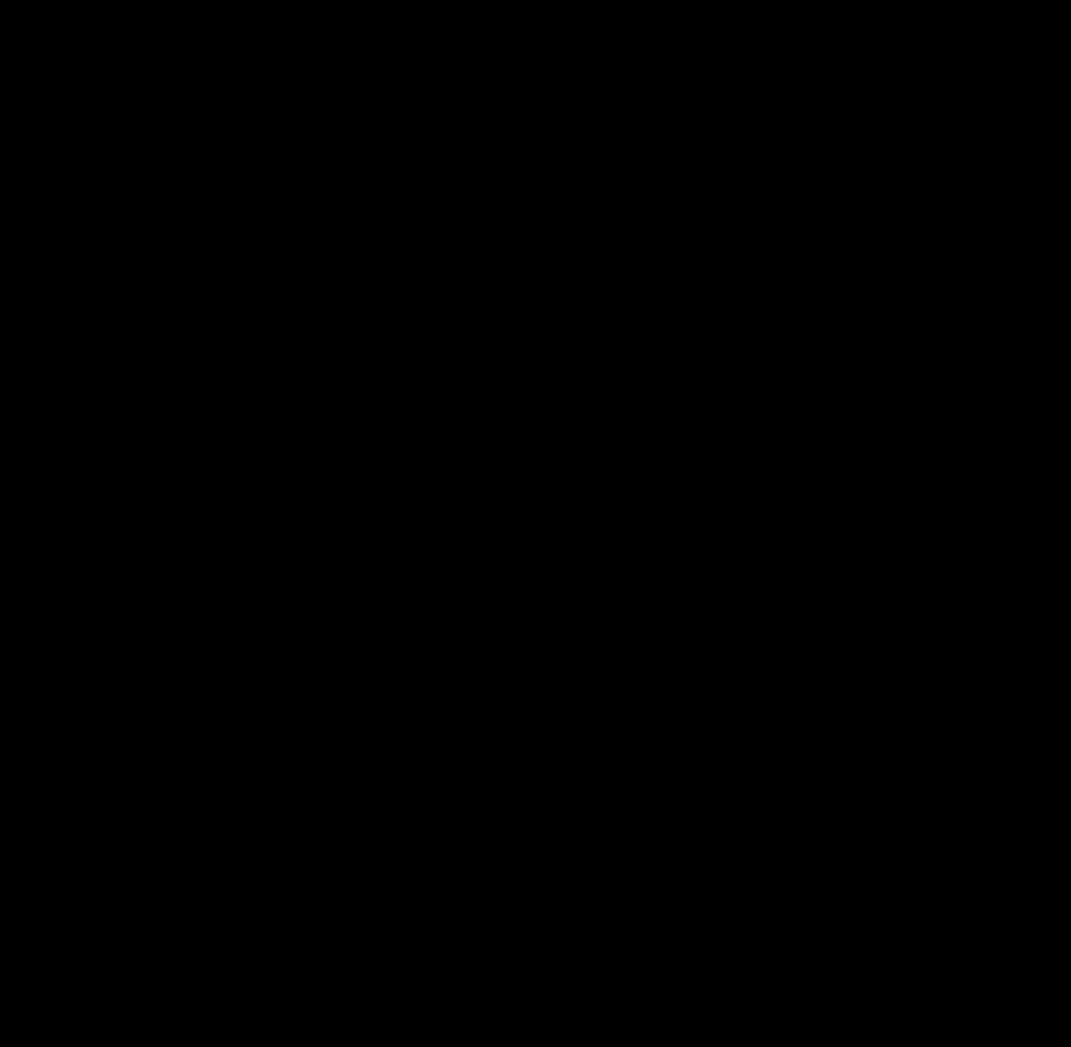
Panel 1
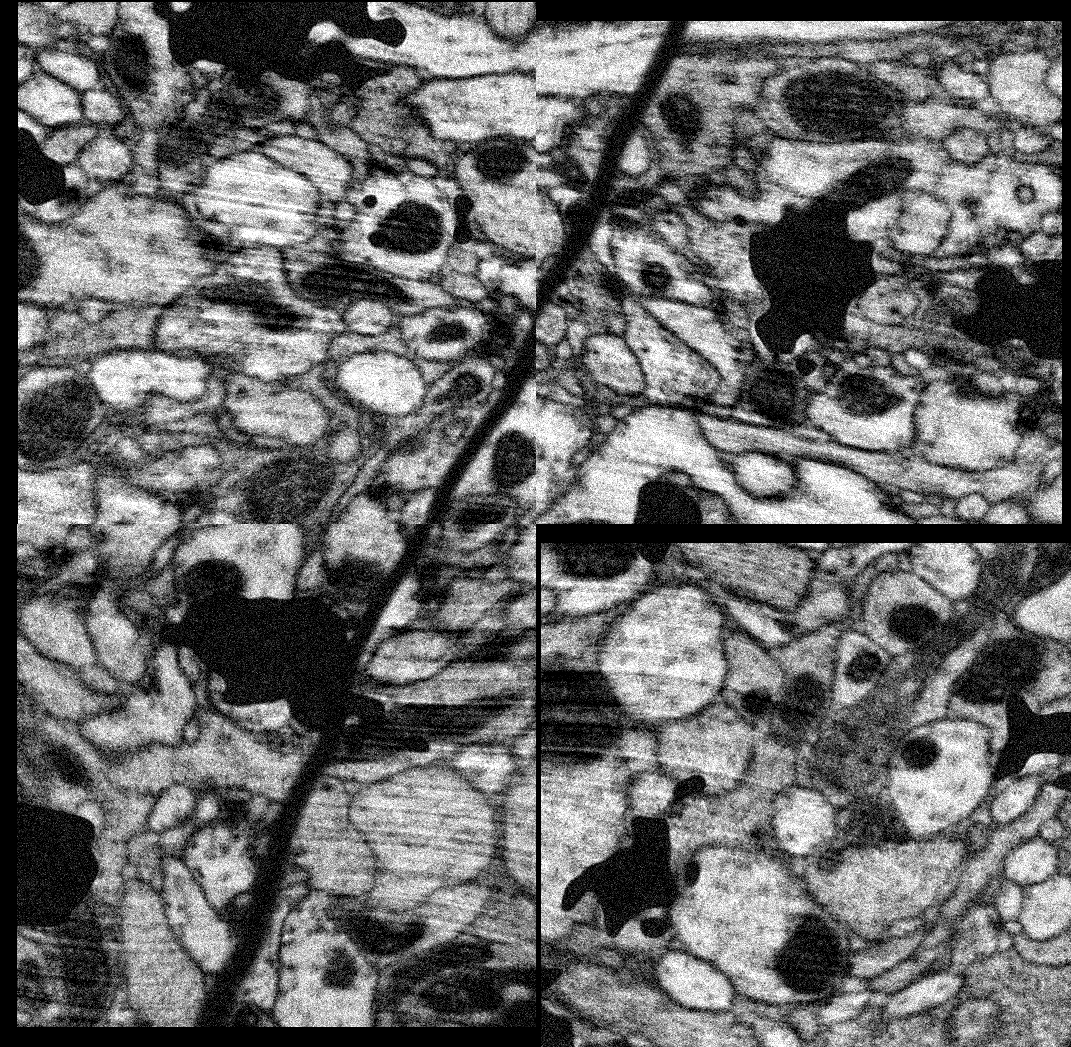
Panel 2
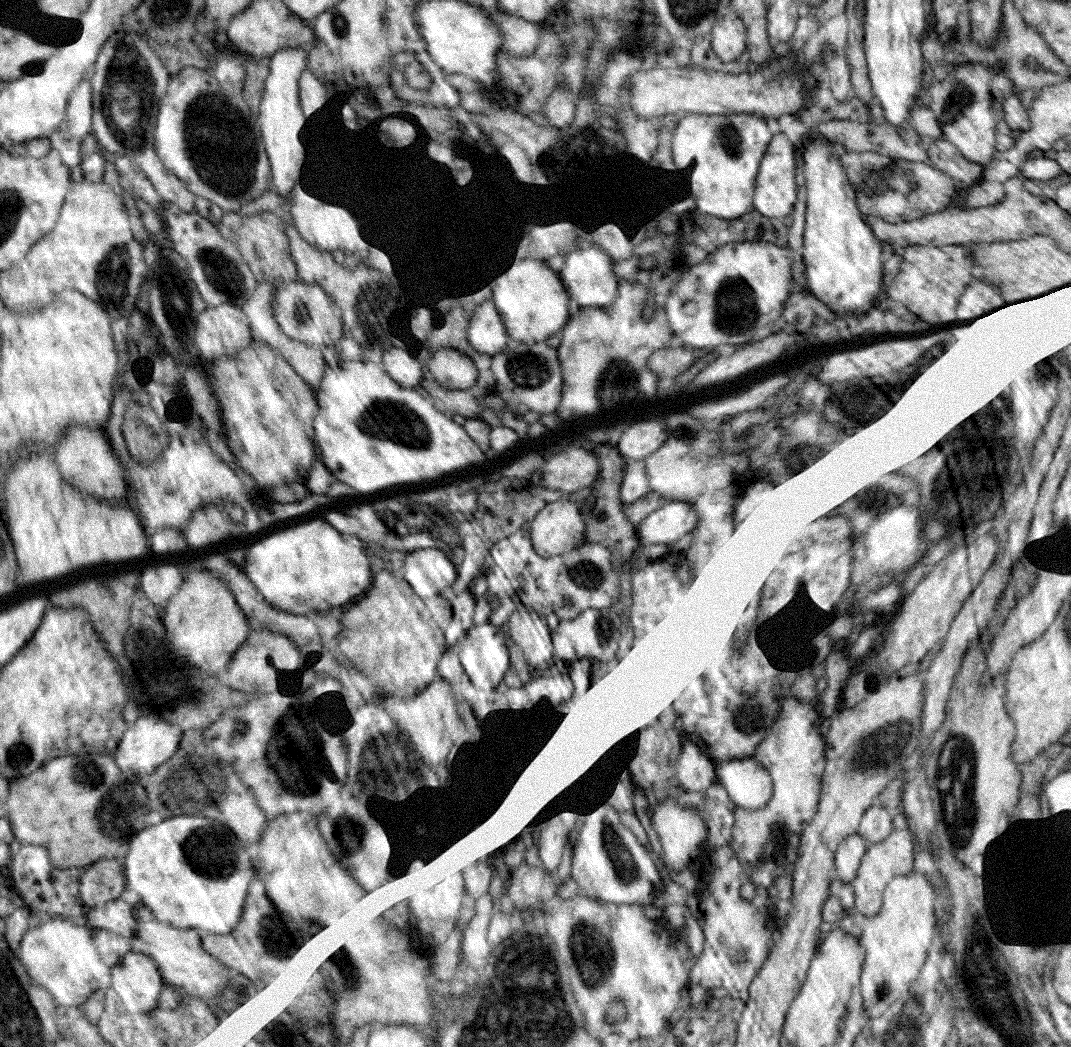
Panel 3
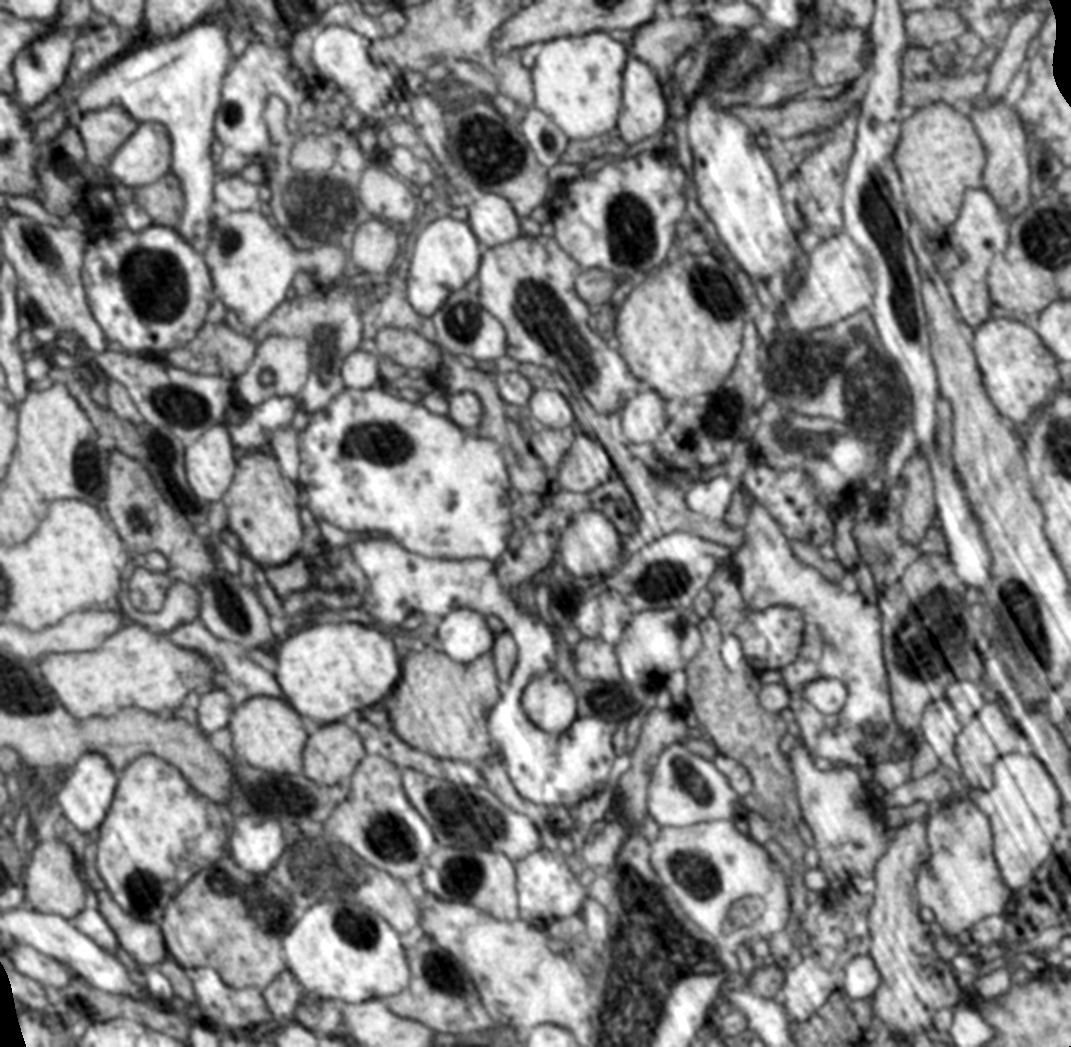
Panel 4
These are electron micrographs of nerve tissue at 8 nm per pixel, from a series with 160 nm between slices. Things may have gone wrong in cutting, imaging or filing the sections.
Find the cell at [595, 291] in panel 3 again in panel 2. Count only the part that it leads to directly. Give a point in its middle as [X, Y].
[369, 317]

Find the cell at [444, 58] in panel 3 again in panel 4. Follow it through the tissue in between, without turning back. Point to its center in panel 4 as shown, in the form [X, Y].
[340, 58]

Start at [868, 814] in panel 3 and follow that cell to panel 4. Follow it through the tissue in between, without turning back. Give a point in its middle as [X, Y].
[965, 699]

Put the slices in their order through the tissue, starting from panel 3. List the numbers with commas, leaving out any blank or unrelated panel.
3, 4, 2

